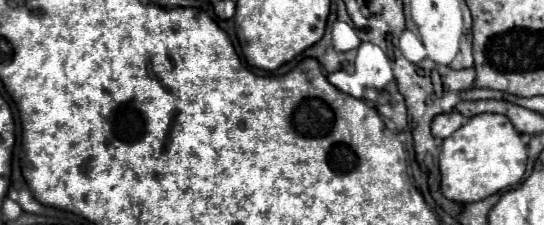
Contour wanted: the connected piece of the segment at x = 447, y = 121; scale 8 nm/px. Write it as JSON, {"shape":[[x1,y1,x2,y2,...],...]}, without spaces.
{"shape":[[456,110,454,112,448,112,448,114,438,114,432,120,432,134,436,138,448,138,462,124,464,124,464,116,460,112,456,112]]}

